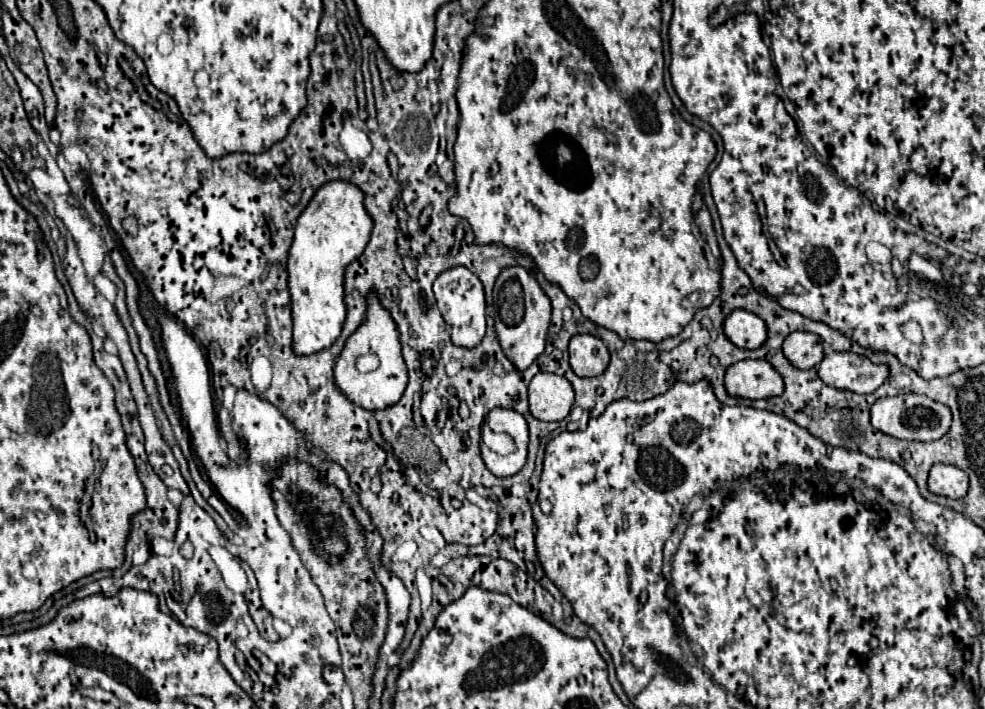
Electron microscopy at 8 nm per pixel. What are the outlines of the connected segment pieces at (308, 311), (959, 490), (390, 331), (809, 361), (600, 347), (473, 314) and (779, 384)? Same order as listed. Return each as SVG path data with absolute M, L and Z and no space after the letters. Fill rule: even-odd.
M330 180L312 196L296 222L296 234L288 256L288 286L294 318L294 352L314 354L340 336L344 306L344 268L358 258L372 232L372 218L364 208L364 192L348 180Z
M934 464L928 474L928 490L946 498L964 498L968 492L968 476L956 466Z
M370 290L366 296L368 312L364 318L364 324L352 332L352 336L346 340L344 350L340 352L340 358L336 360L334 366L334 380L338 388L358 406L366 410L380 410L386 406L396 404L408 384L408 370L402 358L402 348L400 348L400 332L396 328L396 322L392 316L388 316L388 310L380 304L380 298L376 296L376 290ZM362 354L376 354L380 358L380 366L372 372L358 372L356 370L356 360Z
M792 332L790 336L786 336L782 350L784 356L790 360L790 364L800 370L818 366L824 356L820 338L810 332Z
M576 334L570 340L570 366L578 376L598 376L606 370L610 352L606 344L592 334Z
M464 266L444 270L434 280L434 294L436 294L438 308L442 312L442 318L450 326L452 342L464 348L472 348L480 344L486 332L486 300L484 300L484 286L478 280L478 276Z
M742 360L728 366L724 374L726 392L734 398L772 398L782 394L784 382L766 360Z

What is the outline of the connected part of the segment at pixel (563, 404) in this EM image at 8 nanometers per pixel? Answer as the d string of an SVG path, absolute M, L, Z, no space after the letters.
M538 372L528 386L528 394L532 416L544 422L564 420L574 404L572 384L558 374Z

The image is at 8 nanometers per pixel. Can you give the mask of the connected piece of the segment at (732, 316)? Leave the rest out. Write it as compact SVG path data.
M734 310L724 318L724 334L738 348L760 348L766 340L766 324L748 310Z

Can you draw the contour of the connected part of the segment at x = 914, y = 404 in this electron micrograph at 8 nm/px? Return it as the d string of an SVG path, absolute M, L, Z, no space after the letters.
M900 394L894 398L878 398L870 408L870 422L878 432L884 432L892 438L900 440L920 440L930 442L942 438L952 422L952 414L948 406L938 404L922 394Z

